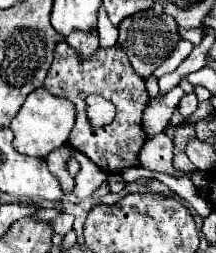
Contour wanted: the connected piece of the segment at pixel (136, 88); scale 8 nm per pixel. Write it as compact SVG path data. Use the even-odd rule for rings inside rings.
M65 41L57 43L53 65L45 77L45 89L53 95L69 99L77 109L77 121L69 137L71 147L85 153L105 173L119 173L125 167L137 165L137 153L145 143L145 135L141 131L141 113L149 103L149 97L145 81L133 71L127 55L119 47L99 49L93 59L81 61ZM89 95L101 95L115 105L117 115L109 125L93 127L89 123L85 105L85 99Z

